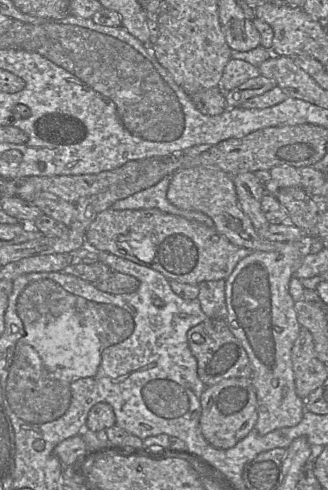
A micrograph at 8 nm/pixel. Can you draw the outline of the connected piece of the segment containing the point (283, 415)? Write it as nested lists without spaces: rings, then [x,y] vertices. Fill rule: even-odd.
[[[302,245],[300,256],[287,256],[279,252],[252,251],[238,262],[233,272],[225,280],[225,300],[227,307],[226,323],[232,334],[239,340],[249,358],[252,374],[251,381],[255,388],[258,418],[254,430],[259,435],[266,435],[276,429],[297,425],[305,412],[305,400],[295,391],[292,368],[292,348],[300,331],[295,302],[289,293],[289,283],[297,263],[305,254]]]

